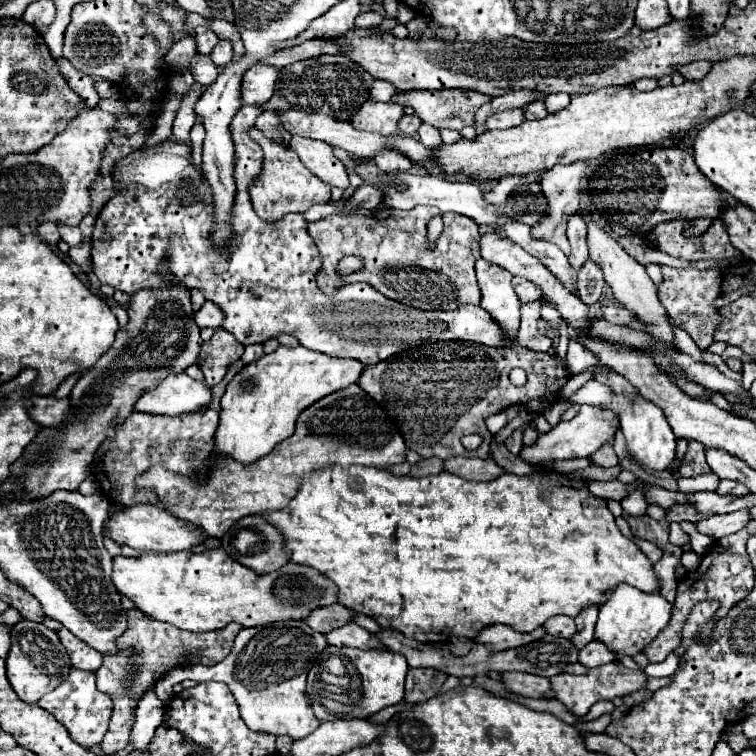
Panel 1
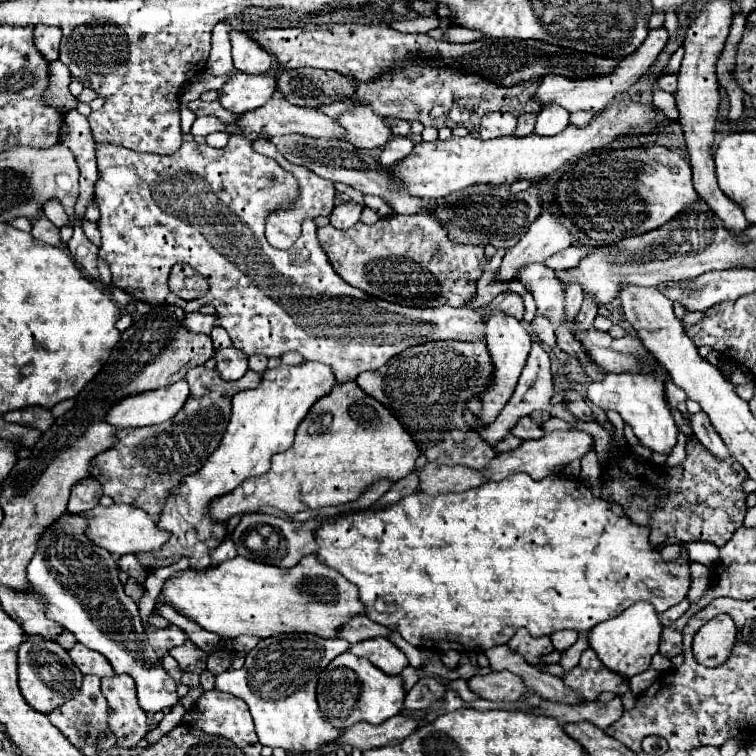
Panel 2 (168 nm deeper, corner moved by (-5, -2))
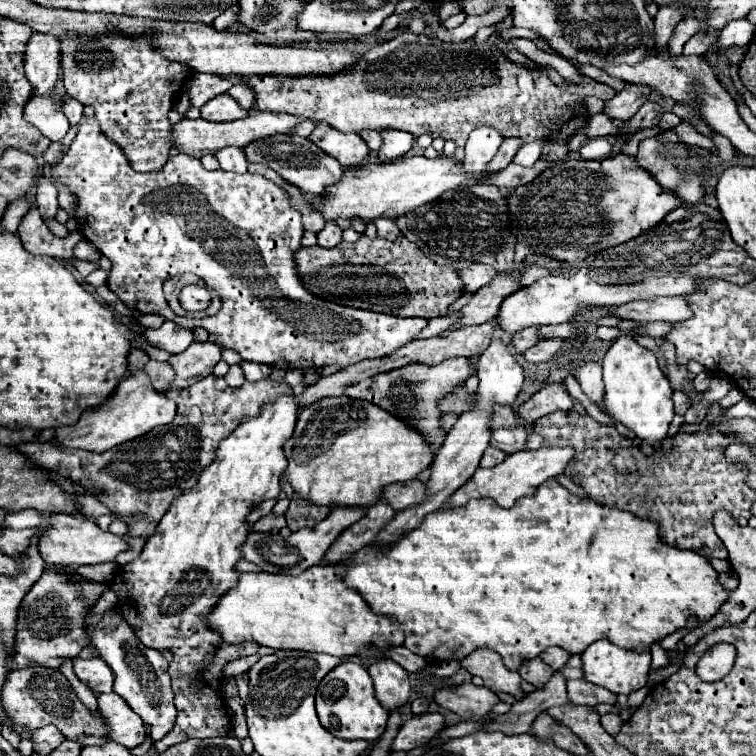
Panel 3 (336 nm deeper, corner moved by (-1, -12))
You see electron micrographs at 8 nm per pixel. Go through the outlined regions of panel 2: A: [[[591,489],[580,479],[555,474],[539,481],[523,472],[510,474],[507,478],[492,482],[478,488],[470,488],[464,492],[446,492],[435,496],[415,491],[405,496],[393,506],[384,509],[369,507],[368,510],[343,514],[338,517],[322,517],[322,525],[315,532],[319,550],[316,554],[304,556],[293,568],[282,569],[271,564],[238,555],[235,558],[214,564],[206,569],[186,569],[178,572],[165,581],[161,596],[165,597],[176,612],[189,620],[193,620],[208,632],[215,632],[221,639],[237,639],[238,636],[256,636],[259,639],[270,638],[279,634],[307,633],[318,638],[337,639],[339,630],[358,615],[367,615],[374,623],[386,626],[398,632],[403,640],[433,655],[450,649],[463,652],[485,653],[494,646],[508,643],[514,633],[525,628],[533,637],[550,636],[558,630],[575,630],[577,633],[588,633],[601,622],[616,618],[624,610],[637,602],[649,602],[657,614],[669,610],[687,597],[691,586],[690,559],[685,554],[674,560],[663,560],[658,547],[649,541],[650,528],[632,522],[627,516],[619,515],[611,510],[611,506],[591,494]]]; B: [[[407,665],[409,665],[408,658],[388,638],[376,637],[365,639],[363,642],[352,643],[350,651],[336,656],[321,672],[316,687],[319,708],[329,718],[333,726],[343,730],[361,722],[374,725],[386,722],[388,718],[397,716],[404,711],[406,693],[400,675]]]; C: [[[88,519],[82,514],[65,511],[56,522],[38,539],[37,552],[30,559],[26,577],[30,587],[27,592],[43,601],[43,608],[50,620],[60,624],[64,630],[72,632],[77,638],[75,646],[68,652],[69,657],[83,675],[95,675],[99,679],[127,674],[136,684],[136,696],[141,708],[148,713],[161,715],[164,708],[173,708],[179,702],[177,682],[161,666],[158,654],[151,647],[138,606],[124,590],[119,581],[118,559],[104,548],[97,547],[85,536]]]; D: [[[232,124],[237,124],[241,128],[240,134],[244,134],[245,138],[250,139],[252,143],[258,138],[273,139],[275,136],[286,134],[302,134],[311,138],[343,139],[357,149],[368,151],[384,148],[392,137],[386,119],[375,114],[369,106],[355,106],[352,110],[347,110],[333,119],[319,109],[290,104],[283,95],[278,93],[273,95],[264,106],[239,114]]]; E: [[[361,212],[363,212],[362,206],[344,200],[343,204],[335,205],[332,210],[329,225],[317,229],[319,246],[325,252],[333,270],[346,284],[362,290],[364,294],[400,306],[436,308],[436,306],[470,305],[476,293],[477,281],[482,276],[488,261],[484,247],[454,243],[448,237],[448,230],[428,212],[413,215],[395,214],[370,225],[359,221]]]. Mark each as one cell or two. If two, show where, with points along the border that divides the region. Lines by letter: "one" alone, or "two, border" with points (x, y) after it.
A: two, border (316, 554), (323, 562), (339, 571), (358, 590), (358, 598), (365, 607), (366, 614)
B: two, border (350, 650), (352, 653), (365, 657), (389, 675), (399, 675)
C: two, border (77, 643), (80, 642), (100, 653), (108, 661), (116, 674)
D: two, border (334, 119), (343, 131), (342, 138)
E: two, border (359, 221), (346, 229), (334, 227), (329, 223)

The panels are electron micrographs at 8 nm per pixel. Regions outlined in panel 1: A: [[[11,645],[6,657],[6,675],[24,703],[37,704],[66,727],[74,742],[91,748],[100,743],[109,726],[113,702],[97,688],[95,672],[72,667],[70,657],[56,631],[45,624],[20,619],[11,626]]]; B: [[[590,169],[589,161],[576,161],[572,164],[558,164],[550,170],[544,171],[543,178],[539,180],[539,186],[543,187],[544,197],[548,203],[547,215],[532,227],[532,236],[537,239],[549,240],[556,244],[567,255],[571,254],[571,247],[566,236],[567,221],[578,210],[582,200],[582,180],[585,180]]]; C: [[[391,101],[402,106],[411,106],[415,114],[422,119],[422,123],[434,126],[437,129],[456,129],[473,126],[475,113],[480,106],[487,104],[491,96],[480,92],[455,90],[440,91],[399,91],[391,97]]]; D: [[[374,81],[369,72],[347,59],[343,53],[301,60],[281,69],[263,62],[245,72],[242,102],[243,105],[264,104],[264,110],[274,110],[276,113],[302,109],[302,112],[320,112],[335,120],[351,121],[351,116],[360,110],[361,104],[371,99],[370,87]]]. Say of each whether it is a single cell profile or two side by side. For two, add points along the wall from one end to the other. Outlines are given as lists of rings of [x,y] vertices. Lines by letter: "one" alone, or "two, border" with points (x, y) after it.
A: two, border (73, 667), (67, 676), (48, 691), (37, 703)
B: one
C: one
D: two, border (279, 69), (275, 79), (273, 94), (264, 104)

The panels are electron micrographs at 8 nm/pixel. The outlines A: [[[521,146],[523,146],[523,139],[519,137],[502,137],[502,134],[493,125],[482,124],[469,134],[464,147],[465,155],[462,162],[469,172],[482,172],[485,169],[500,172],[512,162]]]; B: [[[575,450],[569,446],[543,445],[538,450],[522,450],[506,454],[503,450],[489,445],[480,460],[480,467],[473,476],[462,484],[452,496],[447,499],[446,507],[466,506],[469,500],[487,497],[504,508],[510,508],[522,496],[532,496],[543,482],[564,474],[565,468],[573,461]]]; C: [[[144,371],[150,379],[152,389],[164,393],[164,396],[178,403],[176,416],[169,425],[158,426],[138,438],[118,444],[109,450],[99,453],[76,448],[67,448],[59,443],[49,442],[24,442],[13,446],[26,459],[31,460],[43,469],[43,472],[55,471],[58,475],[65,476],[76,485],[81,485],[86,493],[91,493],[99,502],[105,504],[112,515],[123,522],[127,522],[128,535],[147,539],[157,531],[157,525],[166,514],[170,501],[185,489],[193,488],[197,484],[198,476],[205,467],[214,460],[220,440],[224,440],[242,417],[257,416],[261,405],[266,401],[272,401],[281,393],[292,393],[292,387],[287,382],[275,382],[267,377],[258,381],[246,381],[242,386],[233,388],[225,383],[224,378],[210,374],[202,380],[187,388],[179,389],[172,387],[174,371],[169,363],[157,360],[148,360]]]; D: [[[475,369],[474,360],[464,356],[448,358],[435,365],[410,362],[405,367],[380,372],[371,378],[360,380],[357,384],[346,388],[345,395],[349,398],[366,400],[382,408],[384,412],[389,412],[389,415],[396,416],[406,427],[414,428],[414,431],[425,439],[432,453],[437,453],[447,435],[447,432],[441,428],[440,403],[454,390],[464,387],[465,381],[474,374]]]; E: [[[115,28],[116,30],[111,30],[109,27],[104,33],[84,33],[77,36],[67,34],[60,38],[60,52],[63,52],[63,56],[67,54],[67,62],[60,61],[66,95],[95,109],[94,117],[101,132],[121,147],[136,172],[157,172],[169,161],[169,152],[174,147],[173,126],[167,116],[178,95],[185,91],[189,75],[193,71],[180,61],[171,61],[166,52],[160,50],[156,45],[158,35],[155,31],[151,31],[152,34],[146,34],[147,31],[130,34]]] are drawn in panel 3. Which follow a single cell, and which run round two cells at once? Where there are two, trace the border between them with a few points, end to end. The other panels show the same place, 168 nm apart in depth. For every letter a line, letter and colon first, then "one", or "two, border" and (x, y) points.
A: two, border (504, 137), (497, 151), (486, 164), (487, 168)
B: two, border (508, 455), (491, 467), (480, 467)
C: one
D: one
E: one

